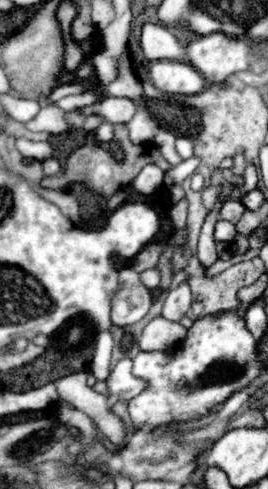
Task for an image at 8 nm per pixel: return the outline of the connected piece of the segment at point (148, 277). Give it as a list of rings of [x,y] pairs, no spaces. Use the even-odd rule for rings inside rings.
[[[159,266],[149,268],[149,270],[141,272],[139,278],[141,278],[141,282],[143,282],[149,290],[155,290],[155,288],[159,288],[159,284],[161,284],[161,270],[159,270]]]

